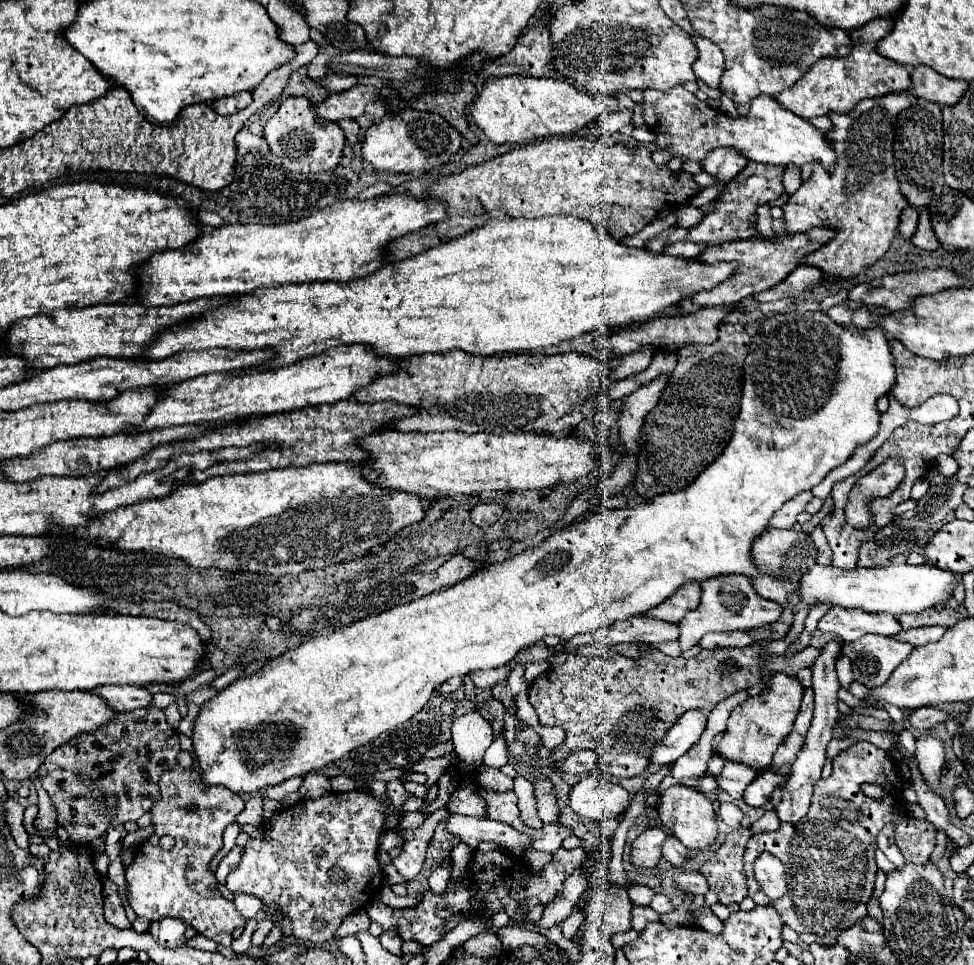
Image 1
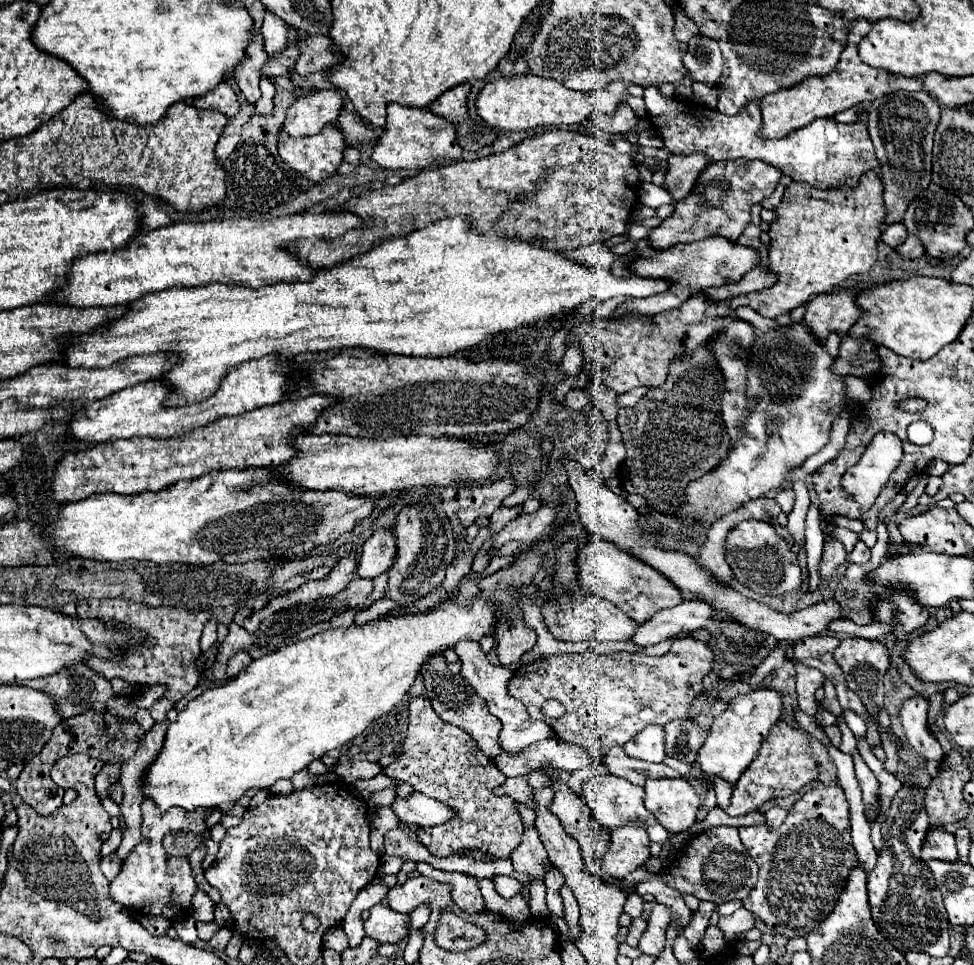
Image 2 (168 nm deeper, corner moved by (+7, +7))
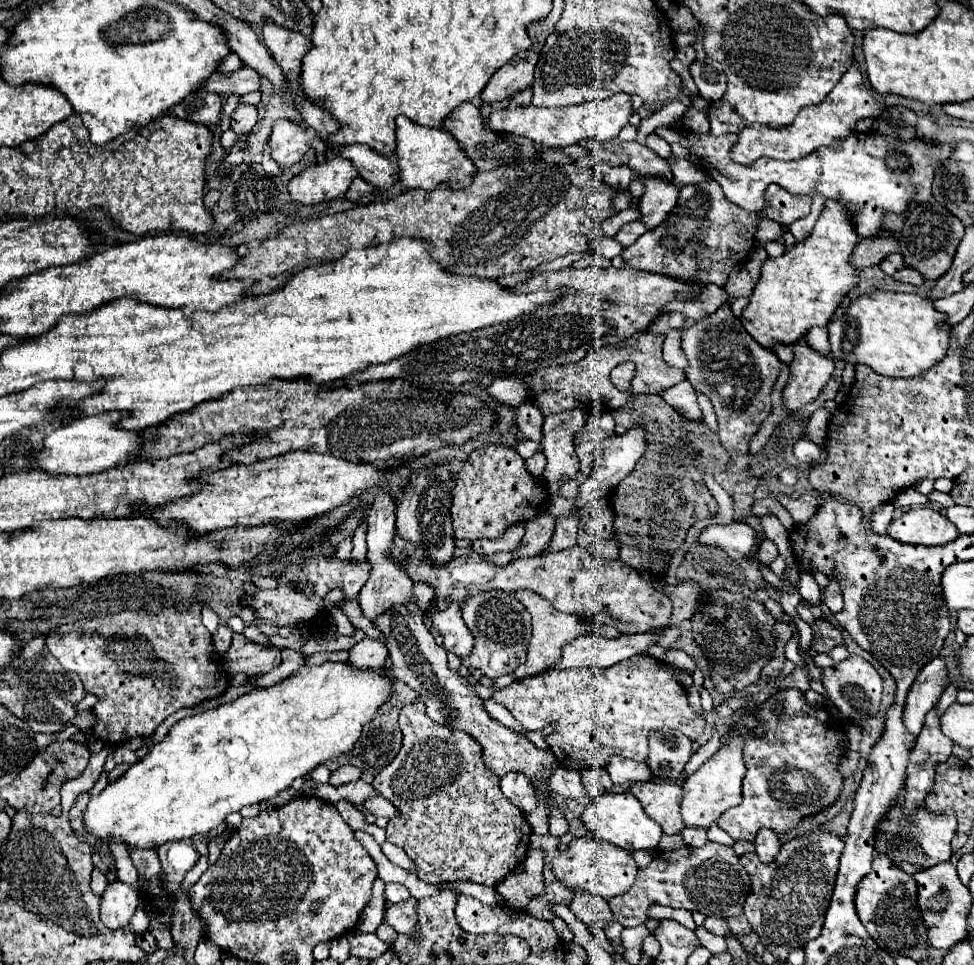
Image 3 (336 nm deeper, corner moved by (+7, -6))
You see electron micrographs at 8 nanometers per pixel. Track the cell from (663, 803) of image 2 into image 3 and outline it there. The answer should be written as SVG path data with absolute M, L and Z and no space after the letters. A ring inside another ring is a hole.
M634 783L628 789L644 807L650 819L662 825L666 835L676 835L684 829L680 817L682 787L674 783Z

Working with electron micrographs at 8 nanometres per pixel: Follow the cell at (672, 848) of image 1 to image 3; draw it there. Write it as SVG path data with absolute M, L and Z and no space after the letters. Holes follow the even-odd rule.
M606 793L602 797L596 797L586 805L582 821L586 823L592 837L596 837L596 841L608 841L626 851L630 849L652 851L658 847L662 837L662 827L644 813L640 801L636 801L630 793Z

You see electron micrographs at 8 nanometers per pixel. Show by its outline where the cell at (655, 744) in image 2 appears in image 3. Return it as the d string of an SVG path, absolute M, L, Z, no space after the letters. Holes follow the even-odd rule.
M612 757L606 771L614 785L626 785L628 781L650 781L652 773L646 763L628 761L624 757Z

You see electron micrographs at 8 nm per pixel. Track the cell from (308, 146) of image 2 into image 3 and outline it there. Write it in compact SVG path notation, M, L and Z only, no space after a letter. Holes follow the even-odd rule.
M332 157L296 175L290 181L288 189L290 189L290 197L296 203L316 205L330 199L342 199L356 177L358 171L350 159Z

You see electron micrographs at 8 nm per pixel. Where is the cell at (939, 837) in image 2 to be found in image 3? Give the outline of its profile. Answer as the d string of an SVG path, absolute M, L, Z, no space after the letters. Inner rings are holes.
M902 789L900 795L896 797L896 803L892 809L888 809L884 813L884 817L880 819L880 823L876 825L876 835L874 835L874 849L878 853L884 853L892 859L892 863L898 869L904 869L906 873L916 873L916 871L924 871L932 865L950 861L952 851L950 851L950 841L956 833L956 813L952 809L946 809L944 813L932 813L926 803L922 803L912 817L904 817L902 815L902 805L904 805L904 795L906 791Z

